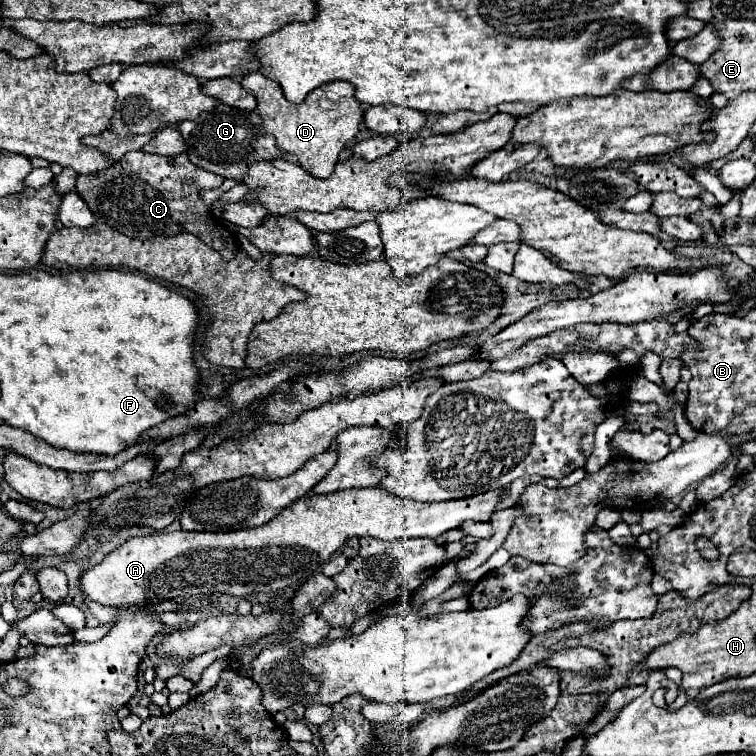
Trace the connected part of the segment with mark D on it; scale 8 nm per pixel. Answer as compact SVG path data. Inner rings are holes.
M257 71L245 75L239 83L243 85L243 89L251 91L253 97L257 97L257 111L263 121L263 133L273 135L277 139L277 147L283 153L295 155L299 165L317 179L325 179L333 173L341 149L359 133L359 123L363 121L363 109L353 97L355 89L351 83L325 83L311 91L299 105L289 103L283 97L279 85Z

